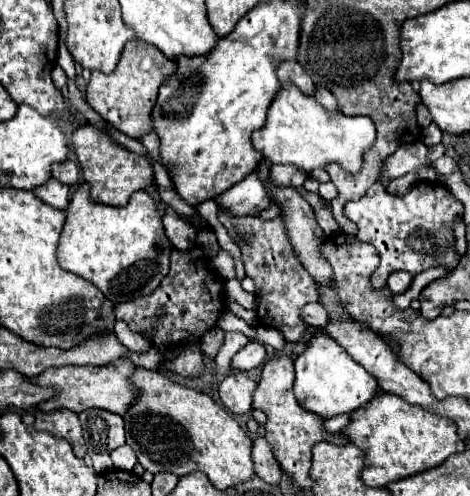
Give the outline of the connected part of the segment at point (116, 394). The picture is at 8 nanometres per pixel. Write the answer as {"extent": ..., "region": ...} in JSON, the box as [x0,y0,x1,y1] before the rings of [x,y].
{"extent":[28,358,136,414],"region":[[[128,358],[114,360],[114,364],[104,364],[104,366],[62,366],[62,368],[48,368],[36,378],[28,378],[32,384],[38,386],[52,386],[56,394],[42,402],[38,410],[56,410],[56,408],[68,408],[74,410],[76,414],[88,410],[88,408],[102,408],[110,410],[114,414],[126,414],[130,404],[136,398],[136,388],[126,380],[134,372],[134,364]]]}

